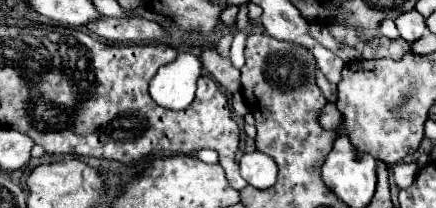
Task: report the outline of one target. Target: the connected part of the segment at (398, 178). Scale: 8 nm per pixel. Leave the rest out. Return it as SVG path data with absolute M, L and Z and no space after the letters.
M402 162L402 164L388 164L388 170L392 172L396 186L406 188L414 182L420 166L416 162Z

